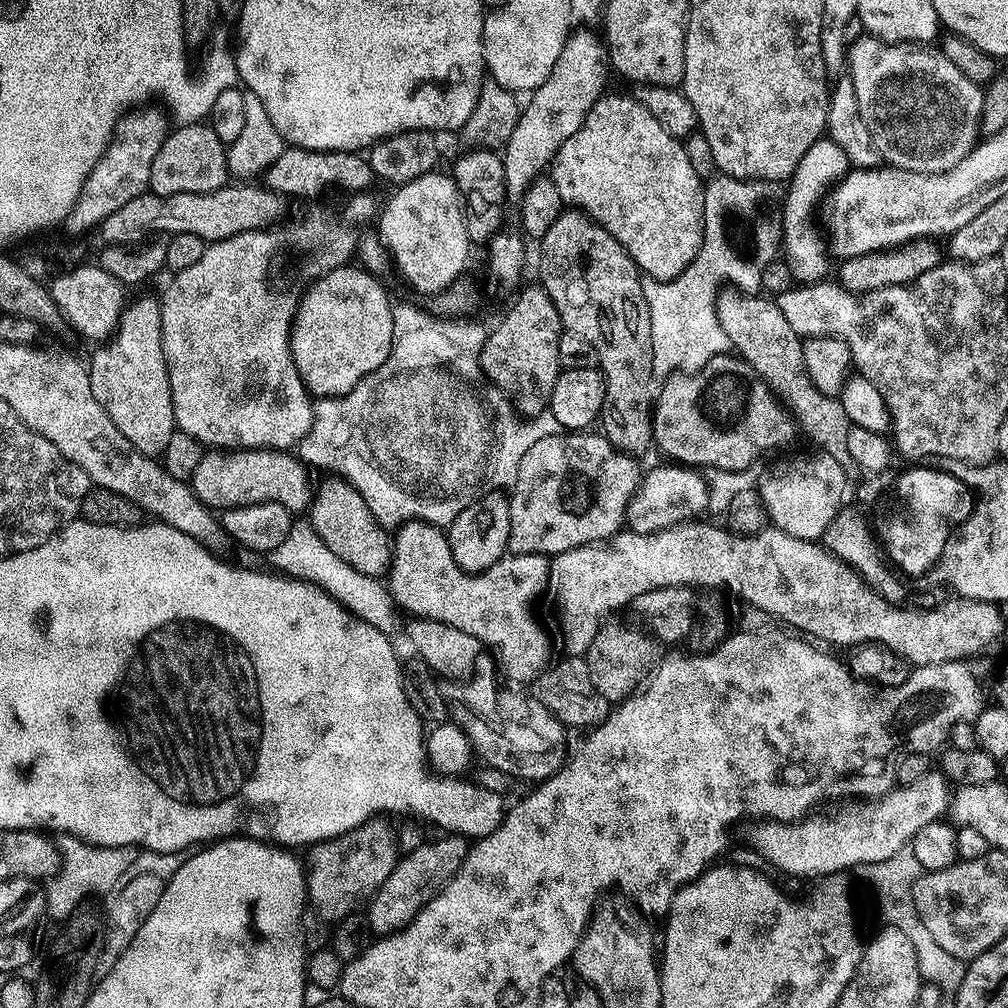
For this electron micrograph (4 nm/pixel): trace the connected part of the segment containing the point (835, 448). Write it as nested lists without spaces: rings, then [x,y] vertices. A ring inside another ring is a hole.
[[[728,286],[717,291],[715,300],[718,322],[722,322],[722,330],[726,330],[735,355],[743,358],[752,367],[753,373],[789,405],[799,427],[800,424],[804,427],[821,453],[834,458],[847,474],[855,473],[856,463],[854,458],[850,458],[850,450],[846,447],[846,434],[854,425],[846,410],[842,410],[842,402],[837,397],[822,394],[822,390],[812,384],[802,356],[804,340],[797,334],[796,327],[786,322],[775,299],[747,296],[732,288],[735,287]]]

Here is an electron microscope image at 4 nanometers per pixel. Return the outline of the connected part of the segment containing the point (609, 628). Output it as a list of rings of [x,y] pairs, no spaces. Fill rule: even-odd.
[[[605,622],[600,625],[598,634],[594,634],[594,642],[590,642],[586,653],[590,678],[598,694],[609,702],[627,700],[651,677],[661,659],[661,645],[643,627],[640,628],[632,624]]]

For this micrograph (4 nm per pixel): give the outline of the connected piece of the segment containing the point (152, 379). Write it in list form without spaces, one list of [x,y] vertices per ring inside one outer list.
[[[140,296],[136,301],[129,303],[120,313],[120,323],[114,335],[92,356],[92,364],[87,365],[90,378],[90,390],[94,398],[110,414],[110,422],[126,434],[126,442],[134,446],[144,456],[153,458],[163,457],[166,450],[166,442],[178,430],[174,418],[174,406],[172,405],[172,390],[168,377],[168,363],[164,357],[162,346],[162,310],[161,301],[152,296]]]

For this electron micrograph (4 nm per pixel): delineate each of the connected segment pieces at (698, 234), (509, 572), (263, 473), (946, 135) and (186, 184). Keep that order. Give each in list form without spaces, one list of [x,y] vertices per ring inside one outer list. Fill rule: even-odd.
[[[628,96],[600,97],[586,114],[582,126],[562,142],[550,165],[550,175],[565,205],[583,210],[597,220],[628,251],[644,276],[673,280],[694,262],[704,241],[705,181],[690,166],[685,145],[677,137],[666,134],[646,106]]]
[[[409,520],[395,529],[392,566],[386,576],[386,587],[392,593],[393,601],[405,613],[413,612],[416,618],[446,622],[446,626],[458,626],[458,630],[474,634],[474,638],[478,638],[485,649],[493,648],[497,652],[496,660],[510,679],[532,682],[549,667],[553,659],[548,636],[532,613],[532,603],[540,595],[543,597],[548,587],[549,563],[549,557],[546,556],[508,554],[484,572],[465,572],[452,556],[447,535],[437,525],[428,524],[424,520]]]
[[[216,450],[205,451],[198,470],[194,470],[192,492],[210,510],[241,508],[262,502],[274,502],[287,512],[300,514],[309,507],[310,488],[304,477],[305,465],[295,455],[284,450],[236,450],[223,460]]]
[[[862,35],[847,48],[846,72],[854,82],[858,110],[874,146],[878,146],[881,161],[893,168],[918,174],[949,172],[969,156],[981,139],[980,115],[984,94],[981,85],[966,78],[940,50],[914,44],[885,44],[877,36]]]
[[[211,123],[181,124],[169,131],[162,150],[150,168],[149,189],[159,196],[170,194],[206,194],[229,183],[228,154],[226,146],[214,134]]]

